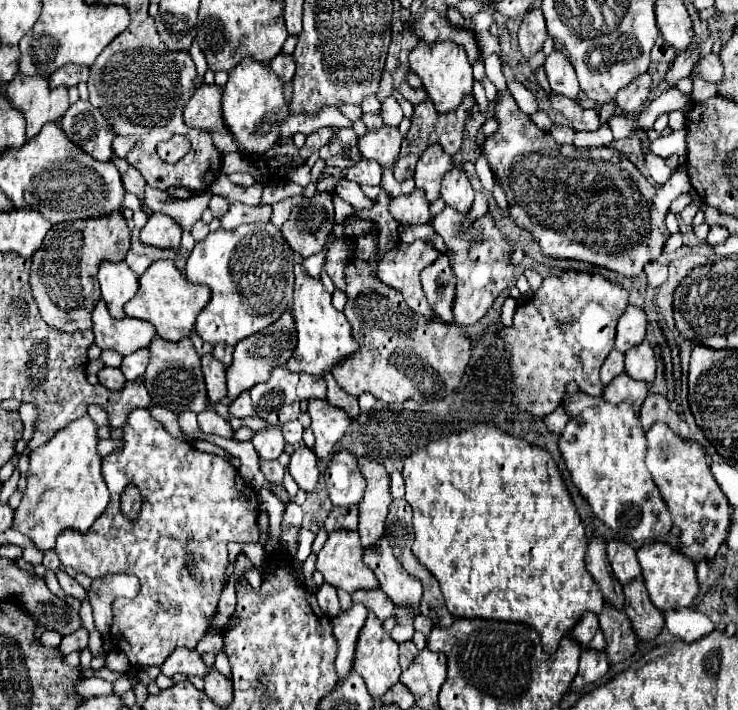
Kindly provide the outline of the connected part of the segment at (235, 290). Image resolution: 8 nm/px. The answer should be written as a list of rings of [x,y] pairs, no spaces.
[[[272,223],[264,225],[240,225],[234,231],[218,229],[210,233],[204,241],[198,241],[194,251],[186,261],[186,277],[192,283],[208,285],[212,291],[212,299],[206,309],[200,313],[194,331],[200,335],[202,341],[216,345],[236,345],[238,341],[262,331],[270,323],[278,321],[280,315],[292,305],[292,291],[294,291],[294,253],[290,245],[284,241],[278,227]]]

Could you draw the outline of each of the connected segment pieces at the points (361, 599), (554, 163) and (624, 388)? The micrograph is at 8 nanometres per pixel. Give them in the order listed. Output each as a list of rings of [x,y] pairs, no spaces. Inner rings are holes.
[[[372,589],[372,591],[356,591],[352,593],[354,603],[362,603],[368,611],[372,611],[380,621],[386,621],[388,617],[394,617],[394,607],[392,601],[388,601],[386,593],[382,589]]]
[[[498,93],[494,117],[498,121],[498,131],[492,137],[486,137],[482,153],[490,165],[490,171],[494,173],[508,197],[510,217],[520,229],[526,229],[534,237],[534,241],[542,247],[544,255],[552,259],[586,261],[626,277],[640,275],[646,263],[660,257],[662,247],[670,237],[664,223],[668,207],[678,195],[692,191],[684,169],[674,171],[664,185],[650,185],[646,177],[638,171],[638,167],[616,149],[580,149],[574,145],[558,145],[550,133],[538,129],[530,121],[530,117],[518,109],[510,93]]]
[[[620,373],[620,377],[614,377],[606,387],[604,387],[604,395],[602,399],[616,405],[622,401],[630,401],[632,407],[636,409],[636,413],[640,411],[644,399],[648,395],[648,385],[644,381],[636,381],[632,377],[628,377],[626,373]]]

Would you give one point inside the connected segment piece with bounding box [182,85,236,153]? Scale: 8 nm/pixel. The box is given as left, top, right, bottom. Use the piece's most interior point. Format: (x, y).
(202, 111)

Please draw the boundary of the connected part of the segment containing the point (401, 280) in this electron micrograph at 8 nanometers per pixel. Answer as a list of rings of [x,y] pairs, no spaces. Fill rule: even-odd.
[[[414,241],[412,245],[398,243],[382,257],[378,265],[378,279],[388,287],[400,289],[408,307],[428,319],[432,319],[432,309],[420,285],[420,271],[438,255],[440,253],[424,241]]]

